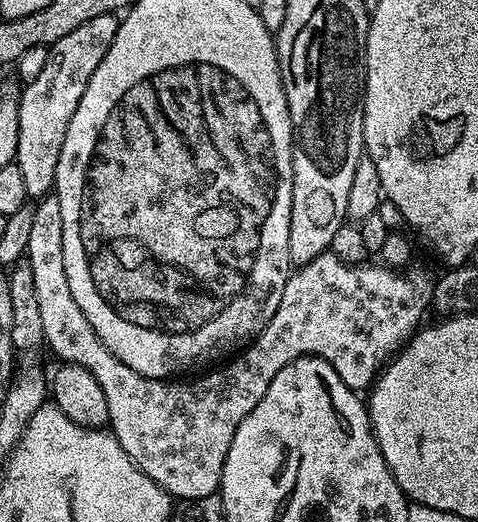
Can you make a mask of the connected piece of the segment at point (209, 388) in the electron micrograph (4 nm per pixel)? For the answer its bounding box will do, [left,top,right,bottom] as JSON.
[25,198,437,500]

